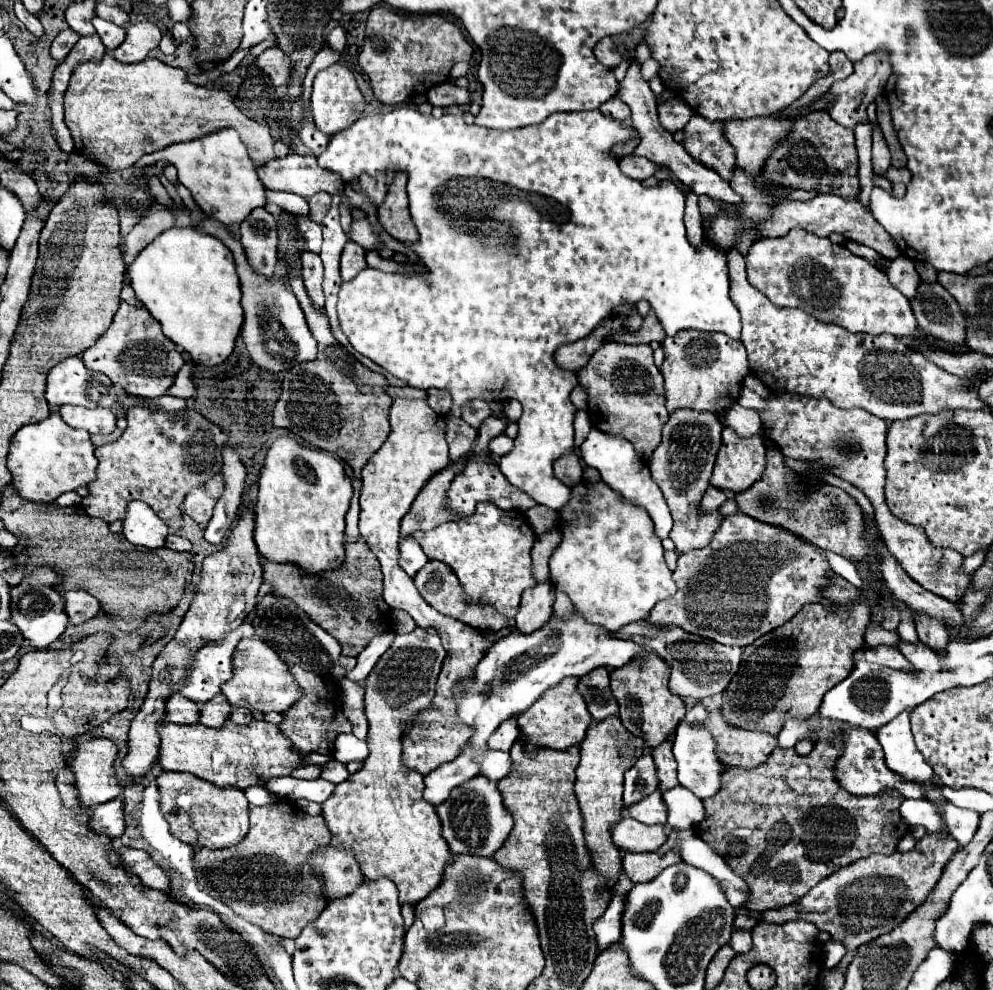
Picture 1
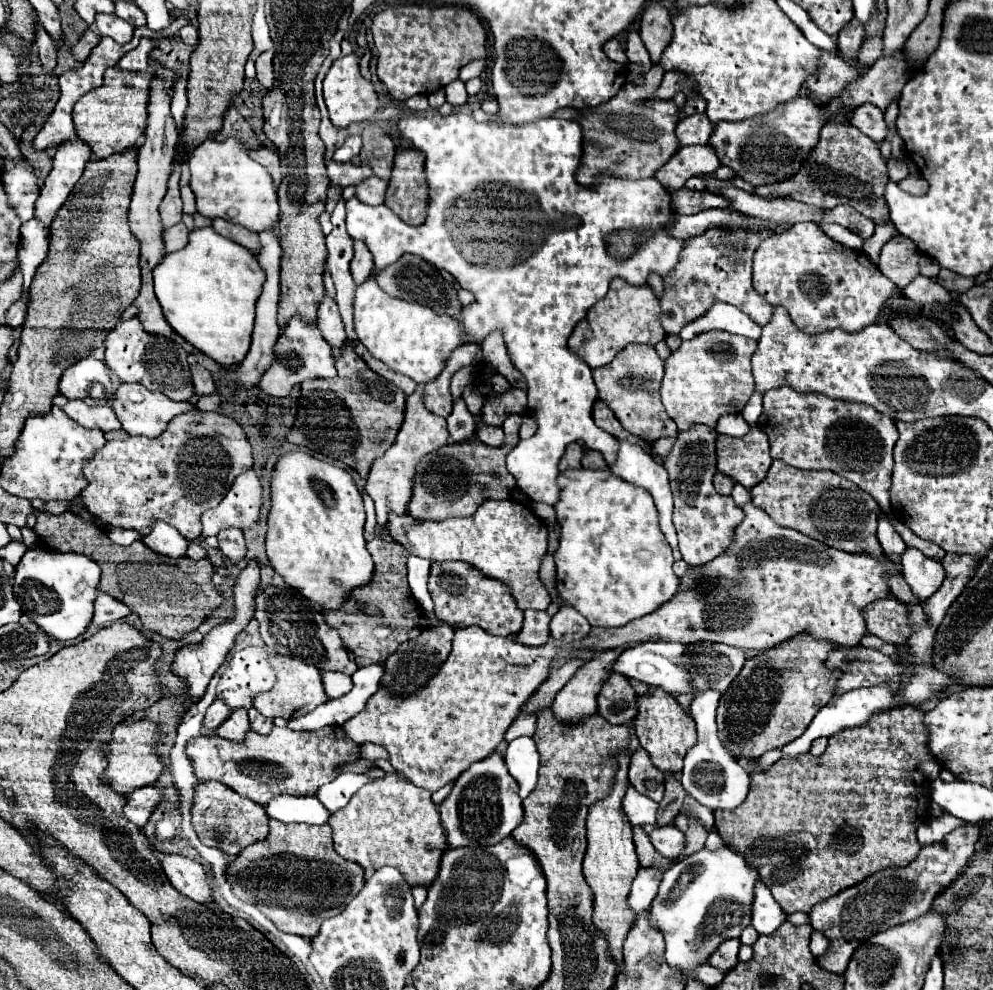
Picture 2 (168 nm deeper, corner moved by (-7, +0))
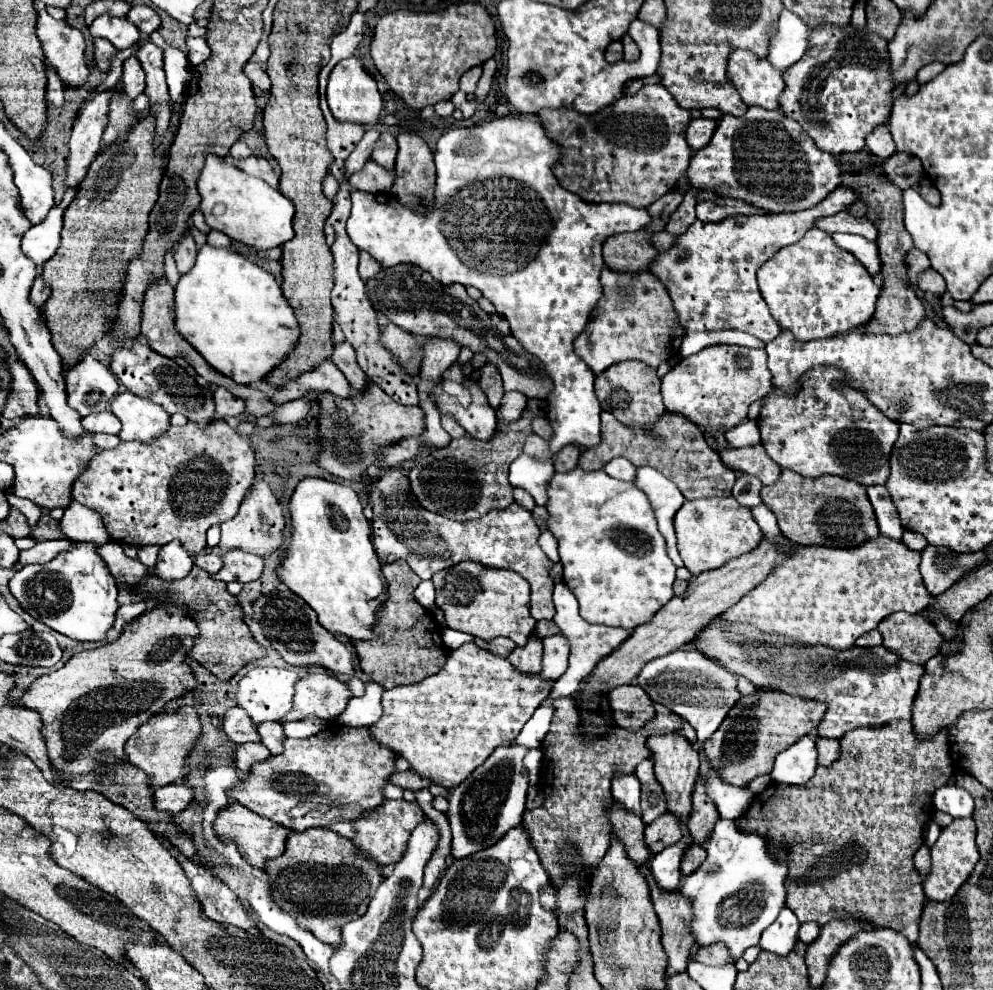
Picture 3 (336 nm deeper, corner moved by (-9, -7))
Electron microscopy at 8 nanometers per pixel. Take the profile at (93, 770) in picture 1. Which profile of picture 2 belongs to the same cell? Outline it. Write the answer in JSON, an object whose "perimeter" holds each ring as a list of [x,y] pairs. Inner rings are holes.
{"perimeter":[[[126,719],[124,723],[116,725],[114,739],[110,741],[110,753],[108,753],[108,769],[106,777],[110,787],[118,793],[130,793],[138,787],[154,785],[164,771],[164,763],[160,759],[160,753],[156,751],[156,743],[160,737],[160,725],[148,719]]]}

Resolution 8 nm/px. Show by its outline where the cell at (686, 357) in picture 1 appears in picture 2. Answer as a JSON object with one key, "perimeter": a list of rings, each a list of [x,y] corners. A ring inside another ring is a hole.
{"perimeter":[[[708,331],[702,333],[690,341],[682,341],[680,349],[672,353],[664,361],[664,379],[662,379],[662,403],[668,411],[668,415],[676,421],[678,431],[686,431],[694,425],[706,425],[706,427],[716,427],[718,417],[726,413],[740,413],[744,405],[748,403],[750,395],[754,393],[754,377],[752,377],[752,367],[750,367],[750,357],[754,355],[758,343],[746,337],[738,337],[726,331]]]}

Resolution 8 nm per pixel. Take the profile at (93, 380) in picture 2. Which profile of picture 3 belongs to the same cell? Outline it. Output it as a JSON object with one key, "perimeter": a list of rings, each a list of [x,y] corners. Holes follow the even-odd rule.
{"perimeter":[[[86,352],[80,364],[66,372],[66,392],[68,406],[80,416],[88,416],[110,408],[110,402],[118,394],[118,382],[108,366]]]}

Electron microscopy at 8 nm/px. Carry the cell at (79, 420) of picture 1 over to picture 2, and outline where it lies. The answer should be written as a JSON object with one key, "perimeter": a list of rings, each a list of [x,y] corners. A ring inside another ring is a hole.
{"perimeter":[[[68,401],[64,411],[70,419],[88,429],[100,429],[104,433],[120,429],[120,421],[112,407],[90,407],[84,401]]]}

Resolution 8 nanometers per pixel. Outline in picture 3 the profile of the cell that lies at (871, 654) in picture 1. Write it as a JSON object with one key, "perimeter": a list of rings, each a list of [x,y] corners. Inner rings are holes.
{"perimeter":[[[872,630],[856,640],[856,646],[880,646],[880,644],[882,644],[882,636],[878,630]]]}

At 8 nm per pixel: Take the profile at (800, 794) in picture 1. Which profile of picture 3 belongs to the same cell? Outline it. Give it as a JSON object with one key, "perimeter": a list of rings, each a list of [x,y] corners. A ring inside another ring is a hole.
{"perimeter":[[[892,720],[890,724],[876,726],[876,728],[856,728],[844,738],[840,738],[840,756],[836,762],[832,762],[828,768],[818,766],[812,780],[802,786],[788,786],[788,784],[770,784],[752,804],[750,812],[742,818],[736,820],[736,826],[742,832],[756,832],[768,840],[768,852],[772,854],[774,860],[784,862],[788,868],[786,876],[786,906],[798,916],[800,922],[816,922],[816,924],[826,924],[832,918],[844,918],[844,916],[854,916],[862,920],[876,922],[878,926],[888,926],[892,930],[902,932],[910,942],[918,940],[918,922],[920,914],[924,908],[924,892],[922,892],[922,876],[916,872],[916,866],[912,864],[912,858],[916,850],[924,844],[924,830],[928,820],[934,814],[934,804],[932,804],[932,794],[948,784],[948,778],[952,774],[952,760],[948,754],[948,730],[938,730],[934,736],[922,738],[920,734],[914,732],[910,720]]]}

